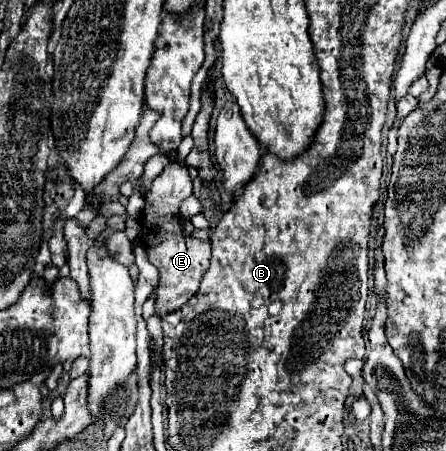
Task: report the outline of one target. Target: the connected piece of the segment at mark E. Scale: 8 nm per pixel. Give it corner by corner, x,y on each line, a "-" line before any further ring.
169,163
161,175
151,183
149,191
145,193
145,209
141,219
141,237
145,243
145,251
149,255
149,261
161,271
161,283
157,287
157,299
155,299
155,315
163,317
181,305
189,301
199,289
199,281
209,267
211,257
211,245
193,237
181,235
179,225
179,205
193,193
193,181
189,177
187,165
183,163

